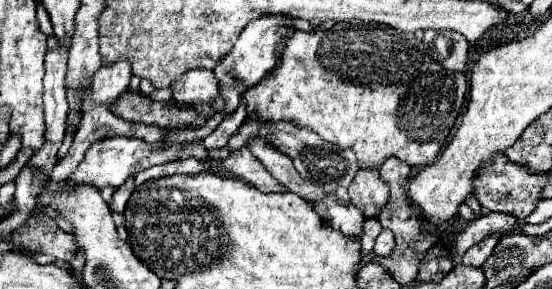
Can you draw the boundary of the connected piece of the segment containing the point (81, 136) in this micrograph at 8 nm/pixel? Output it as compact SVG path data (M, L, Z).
M86 91L86 99L84 99L84 115L82 115L82 121L80 121L78 131L76 131L76 135L74 135L72 147L70 147L68 155L66 155L64 159L60 159L60 161L58 161L58 165L52 169L52 173L50 173L50 177L52 177L50 187L48 187L46 191L42 191L42 193L40 193L40 199L42 199L42 203L44 203L44 205L48 205L48 203L50 203L50 199L52 199L52 195L54 195L54 191L58 191L58 189L60 189L60 183L62 183L62 181L66 181L66 179L72 175L72 171L74 171L74 169L78 167L78 163L82 161L84 151L86 151L86 149L88 149L94 141L98 141L98 139L102 139L102 137L124 135L124 137L140 137L140 139L144 139L146 143L156 143L156 141L160 141L160 139L164 137L164 133L166 133L166 129L162 129L162 127L128 123L128 121L120 119L118 115L114 115L108 107L90 107L90 99L88 99L88 95L90 95L90 91Z

